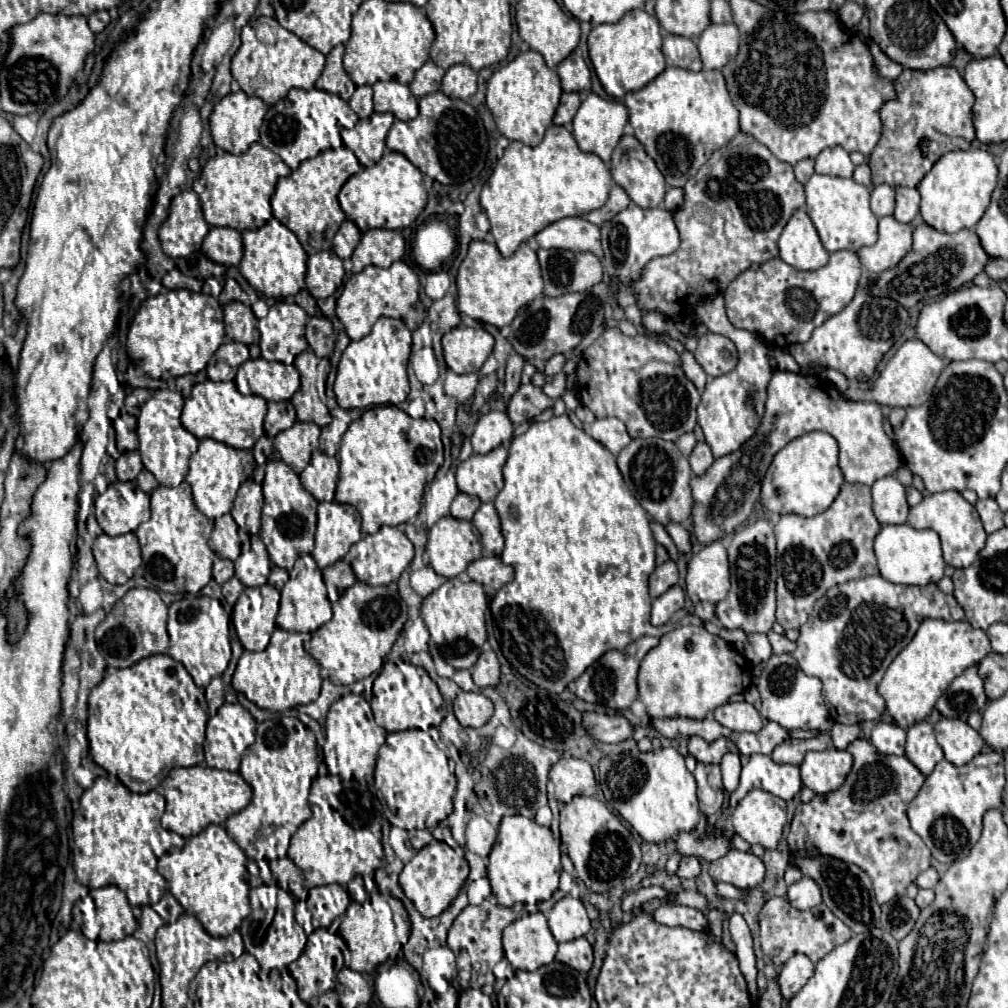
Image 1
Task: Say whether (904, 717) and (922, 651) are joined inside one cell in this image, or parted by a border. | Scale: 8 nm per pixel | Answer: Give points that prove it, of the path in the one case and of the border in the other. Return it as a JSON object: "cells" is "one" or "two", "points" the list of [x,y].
{"cells":"one","points":[[900,699]]}

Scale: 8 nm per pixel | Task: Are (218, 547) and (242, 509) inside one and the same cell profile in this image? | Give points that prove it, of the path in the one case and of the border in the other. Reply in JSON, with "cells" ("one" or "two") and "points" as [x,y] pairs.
{"cells":"two","points":[[230,513],[237,526],[239,526],[241,542],[247,542],[247,538],[251,536]]}

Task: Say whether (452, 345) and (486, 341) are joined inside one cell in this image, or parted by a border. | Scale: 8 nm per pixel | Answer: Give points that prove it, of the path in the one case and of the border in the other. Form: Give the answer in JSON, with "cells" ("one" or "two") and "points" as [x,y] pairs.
{"cells":"one","points":[[469,346]]}

